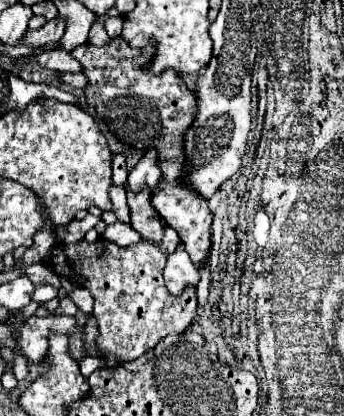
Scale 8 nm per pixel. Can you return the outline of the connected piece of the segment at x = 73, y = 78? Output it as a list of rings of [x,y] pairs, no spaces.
[[[59,73],[59,81],[69,87],[83,89],[87,85],[87,77],[83,73]]]

